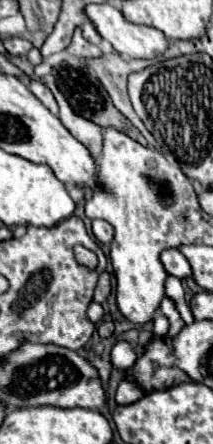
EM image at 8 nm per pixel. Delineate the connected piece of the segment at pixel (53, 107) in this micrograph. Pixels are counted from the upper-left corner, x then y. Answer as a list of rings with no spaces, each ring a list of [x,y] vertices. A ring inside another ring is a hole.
[[[27,79],[27,87],[29,87],[29,91],[31,91],[51,113],[57,113],[57,111],[59,111],[53,93],[51,93],[41,81],[37,81],[37,79]]]

